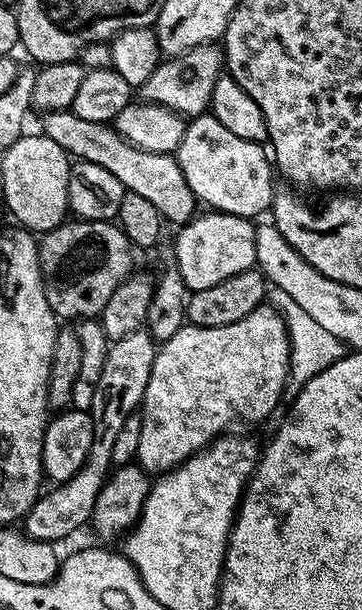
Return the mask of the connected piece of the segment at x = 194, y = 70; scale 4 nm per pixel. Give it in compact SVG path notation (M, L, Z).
M219 45L199 46L185 54L165 57L160 66L150 72L150 80L138 88L138 94L143 101L165 106L191 120L211 107L215 82L224 69L224 51Z

